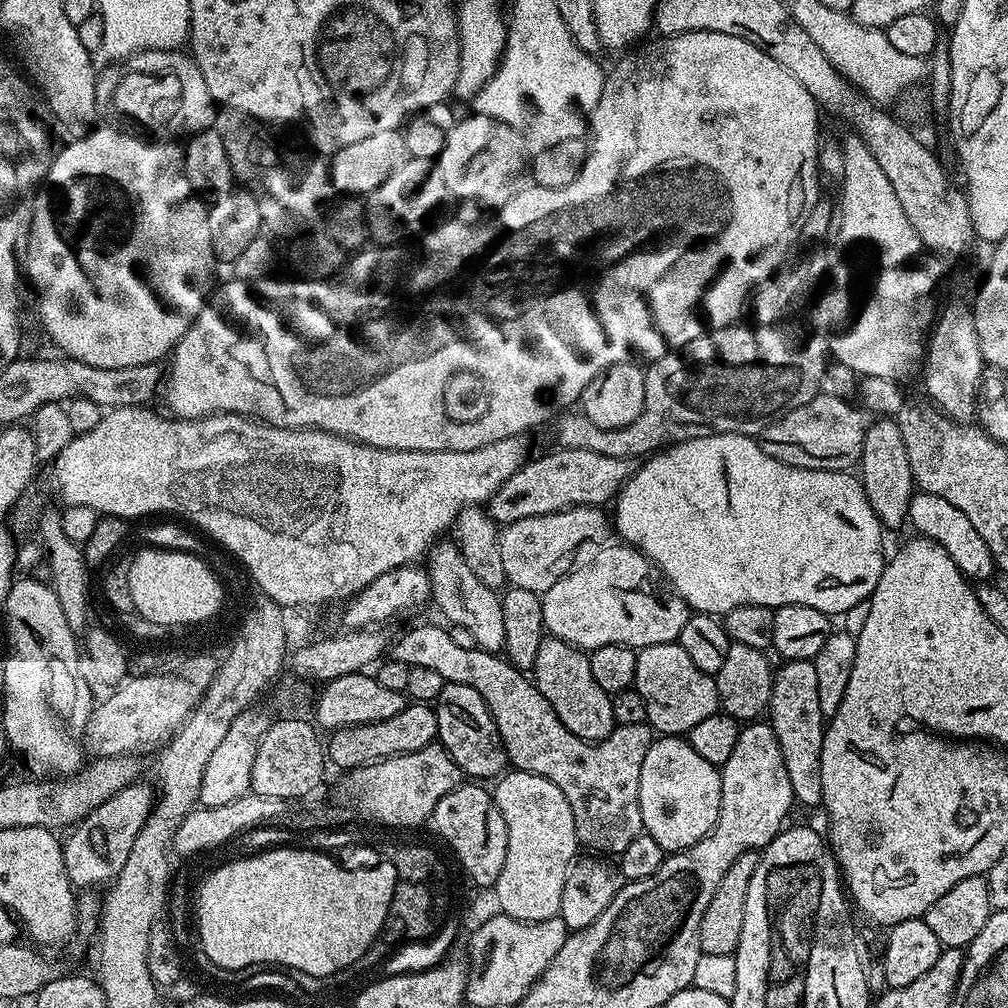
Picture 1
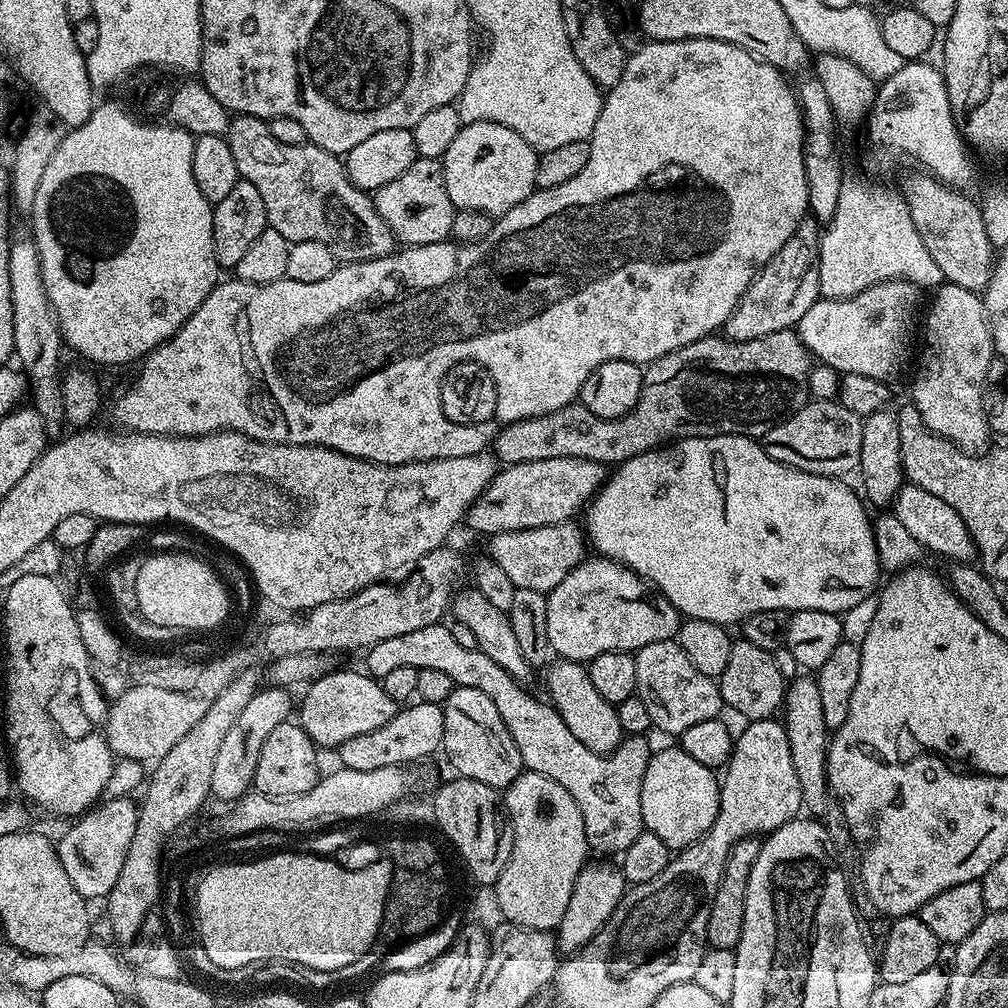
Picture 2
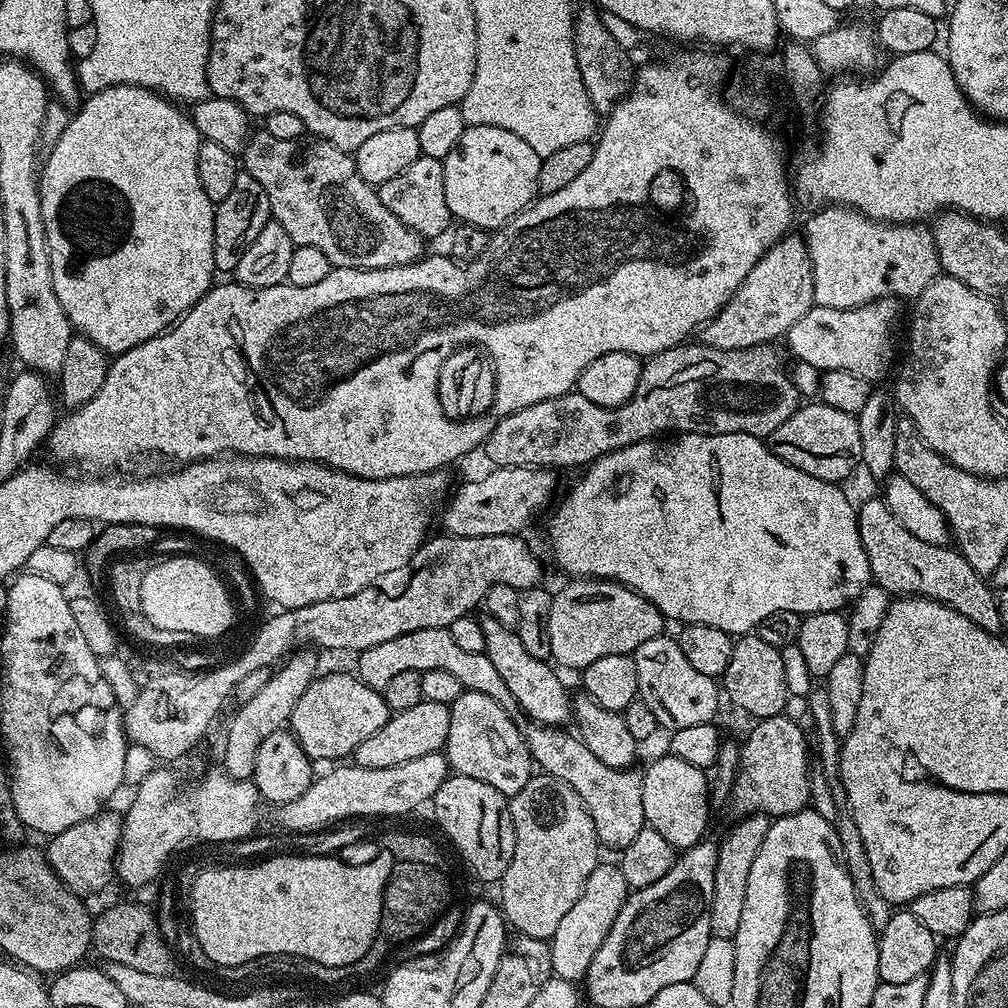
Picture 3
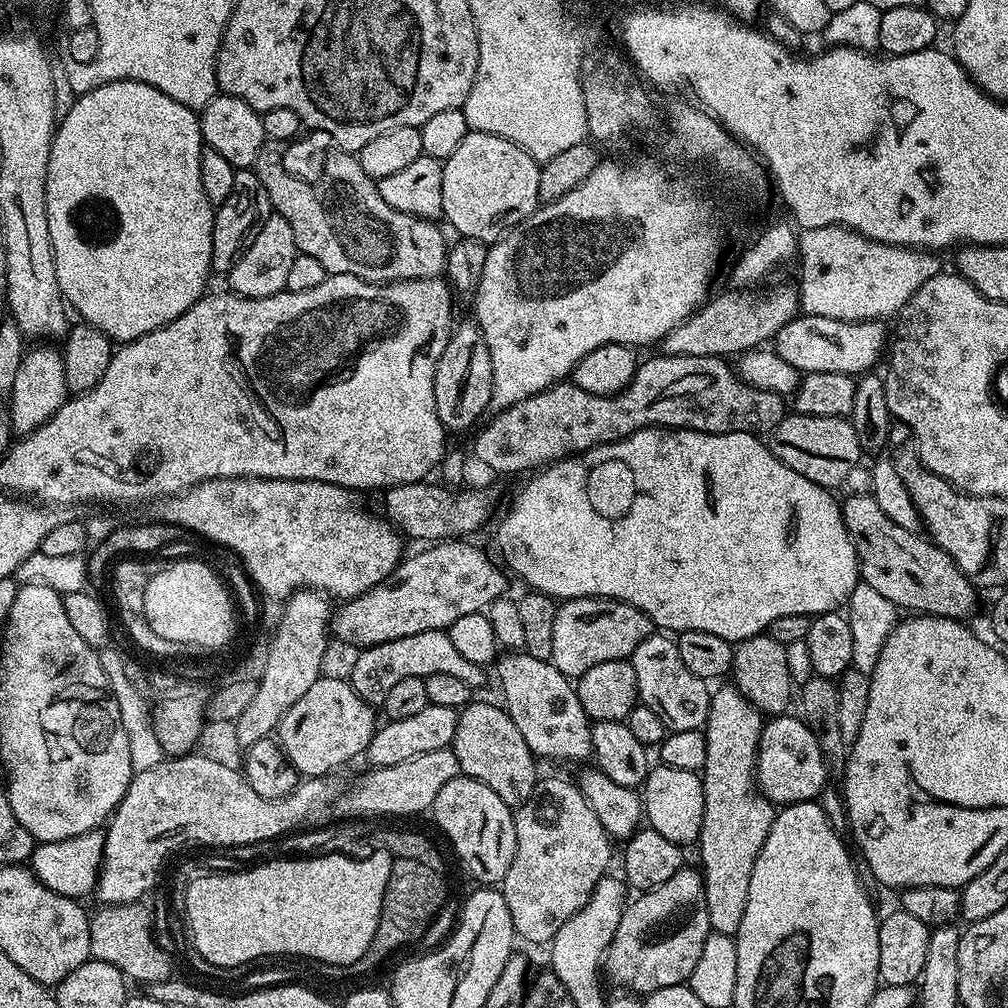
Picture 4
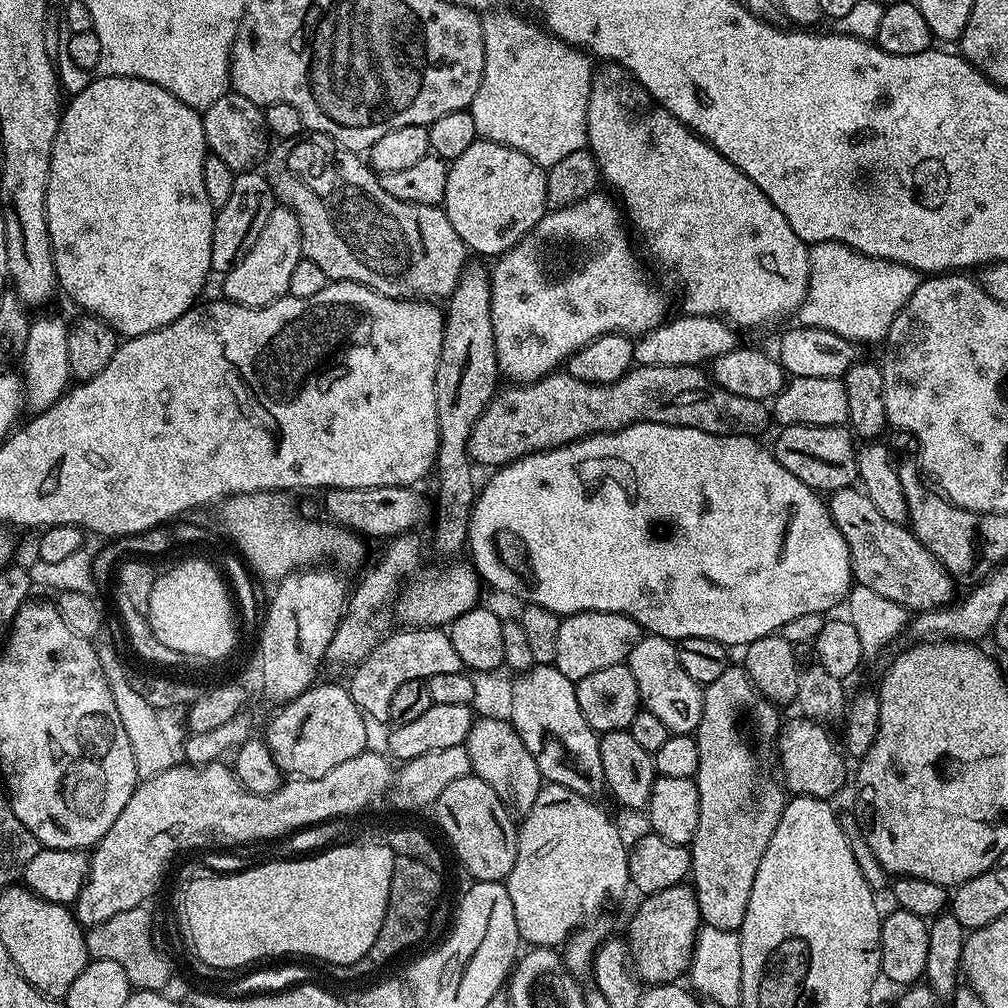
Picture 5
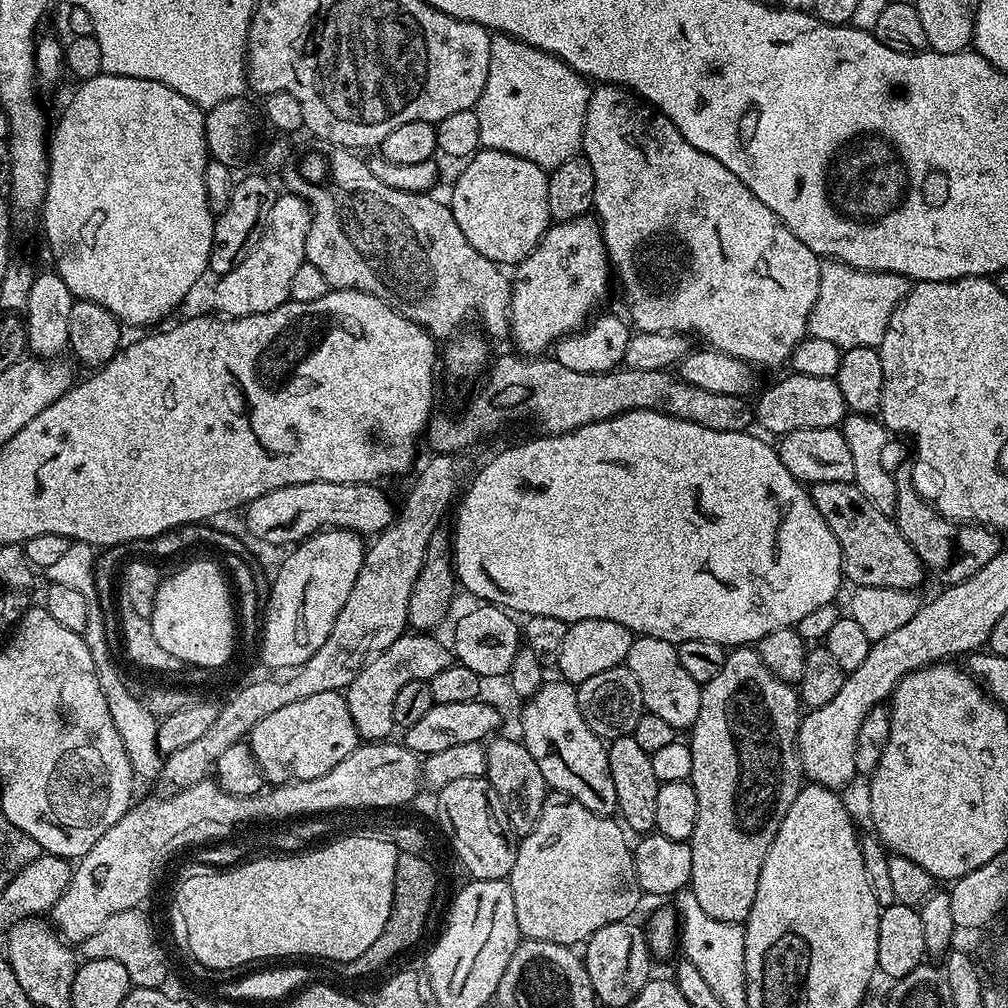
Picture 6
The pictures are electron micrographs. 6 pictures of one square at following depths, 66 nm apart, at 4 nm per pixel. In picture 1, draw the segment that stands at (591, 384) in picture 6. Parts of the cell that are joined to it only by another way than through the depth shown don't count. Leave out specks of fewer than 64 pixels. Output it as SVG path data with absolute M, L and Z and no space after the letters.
M785 322L782 324L751 326L752 328L733 326L731 328L705 330L698 338L694 338L694 342L690 342L681 348L670 350L662 358L651 361L651 363L647 365L644 373L644 377L646 378L646 402L644 403L642 414L638 414L638 418L635 422L627 424L618 430L606 430L605 428L594 426L594 422L590 422L590 418L586 418L583 411L568 410L555 421L555 424L557 423L557 441L555 443L561 448L594 450L594 454L606 454L609 458L622 458L623 460L636 462L641 458L647 458L673 444L686 442L690 438L702 438L703 436L712 436L713 434L738 434L739 436L759 437L760 433L766 430L766 426L770 426L775 420L780 420L786 414L790 414L790 410L798 410L798 406L806 406L806 402L810 402L815 396L821 395L820 383L822 382L822 374L830 365L830 353L823 339L815 338L816 340L811 340L810 337L804 336L802 329L795 328L794 325L795 323Z

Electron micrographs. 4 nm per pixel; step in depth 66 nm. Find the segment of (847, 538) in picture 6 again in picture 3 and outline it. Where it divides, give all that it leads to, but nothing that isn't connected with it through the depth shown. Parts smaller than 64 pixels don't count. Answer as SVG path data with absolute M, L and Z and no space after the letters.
M883 498L868 500L864 505L859 505L856 521L862 548L866 550L866 558L870 562L872 580L877 586L886 589L896 598L925 596L942 602L987 632L1000 634L1005 631L996 605L997 593L955 547L914 538L914 534L910 534L910 530L906 530L906 526L902 526L894 514L890 514Z

